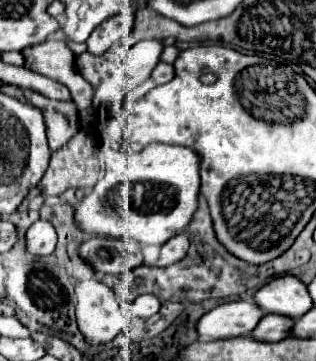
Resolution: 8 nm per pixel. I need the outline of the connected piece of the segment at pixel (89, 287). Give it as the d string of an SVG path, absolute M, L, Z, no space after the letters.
M76 245L68 247L68 255L70 255L72 263L74 263L74 275L80 279L80 283L76 285L76 297L78 297L76 321L78 321L78 329L84 335L88 345L106 345L108 341L112 341L124 329L124 319L120 315L114 293L104 283L100 283L96 279L96 273L94 273L92 267L88 267L80 257L76 257L74 247Z

